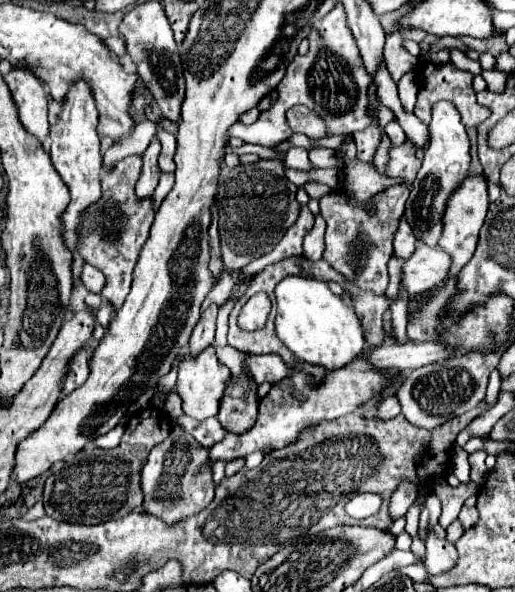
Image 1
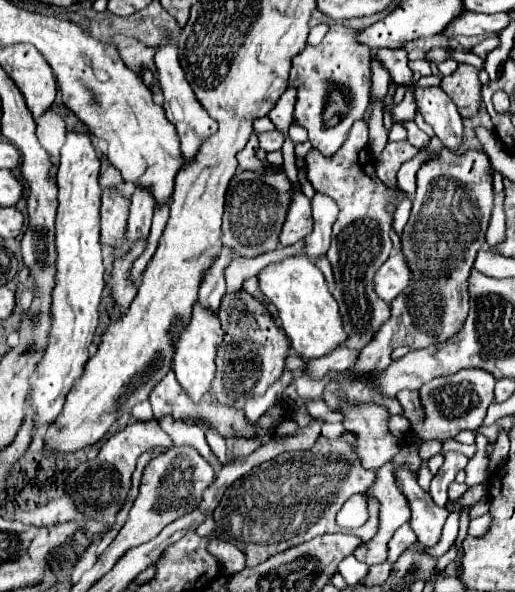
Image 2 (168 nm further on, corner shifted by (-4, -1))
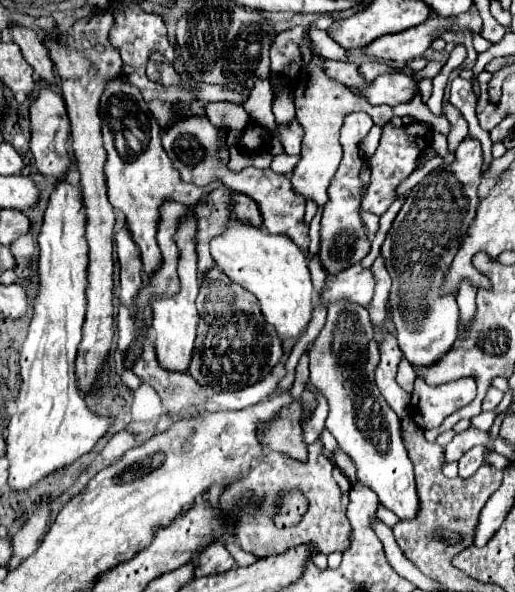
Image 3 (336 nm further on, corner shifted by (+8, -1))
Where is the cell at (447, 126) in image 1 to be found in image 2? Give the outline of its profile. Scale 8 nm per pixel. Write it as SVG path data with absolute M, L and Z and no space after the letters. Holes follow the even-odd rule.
M416 87L414 103L424 121L432 125L436 137L450 149L460 147L462 141L462 117L454 101L440 87Z

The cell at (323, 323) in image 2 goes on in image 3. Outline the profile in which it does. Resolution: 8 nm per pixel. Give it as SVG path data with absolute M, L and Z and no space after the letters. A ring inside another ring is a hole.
M228 221L224 235L210 241L210 253L216 265L238 285L256 295L266 323L272 325L278 337L300 337L312 321L312 281L306 255L284 235L270 235L262 227L252 227L240 221Z

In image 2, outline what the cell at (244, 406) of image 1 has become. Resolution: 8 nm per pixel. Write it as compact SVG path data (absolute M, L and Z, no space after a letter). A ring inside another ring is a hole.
M246 291L226 293L218 313L222 325L222 341L216 349L216 377L210 393L218 403L242 409L252 395L262 395L284 371L284 357L288 357L288 337L278 327L268 307Z

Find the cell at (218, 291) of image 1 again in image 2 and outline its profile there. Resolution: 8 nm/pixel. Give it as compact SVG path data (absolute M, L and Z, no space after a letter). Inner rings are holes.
M298 241L298 243L292 245L292 247L278 247L278 249L274 249L274 251L262 253L262 255L252 257L252 259L236 257L236 259L228 265L228 271L226 271L228 291L238 291L246 279L254 277L254 275L256 275L260 269L264 269L266 265L276 263L276 261L282 261L284 257L290 257L290 255L302 255L302 253L304 253L304 241Z

